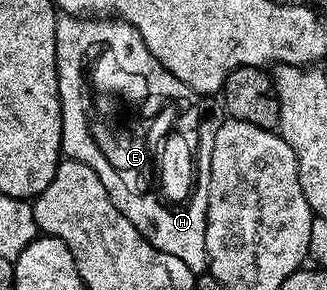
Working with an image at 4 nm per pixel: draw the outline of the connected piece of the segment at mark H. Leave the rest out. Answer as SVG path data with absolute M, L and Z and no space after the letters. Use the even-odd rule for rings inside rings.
M85 18L81 24L56 24L56 60L57 60L57 78L60 87L60 105L62 106L62 138L61 149L63 155L69 160L77 160L86 166L90 166L90 170L94 170L94 174L98 174L98 178L102 178L102 186L106 186L106 190L110 194L110 198L114 202L114 206L118 206L120 213L130 221L136 229L141 232L145 240L149 240L154 247L166 254L174 254L174 258L178 258L178 262L186 262L186 266L194 274L203 273L208 267L208 251L206 250L206 222L208 221L208 187L210 186L210 154L214 150L214 134L218 134L222 123L222 108L219 103L216 104L211 95L201 94L194 91L190 86L186 86L186 82L182 82L178 78L174 78L174 74L170 74L170 70L166 70L162 66L162 62L158 62L158 58L154 58L154 54L150 54L150 50L146 46L146 42L138 34L138 30L127 22L117 23L112 18ZM106 56L114 56L116 64L122 66L118 70L116 76L112 76L112 80L120 86L120 100L116 102L116 110L118 110L118 118L130 118L130 116L146 116L150 104L156 104L164 114L170 112L170 104L172 104L172 94L176 94L176 100L184 100L184 104L192 106L198 114L200 120L206 120L206 124L202 126L202 142L200 142L200 186L196 192L194 200L180 200L180 198L172 198L168 196L166 188L162 182L154 184L150 190L138 190L138 198L132 198L130 192L126 190L124 184L120 184L120 178L116 176L116 172L106 164L106 160L100 156L100 152L96 152L94 144L92 144L92 136L86 132L84 128L84 86L88 86L88 68L92 64L98 64L106 58Z

